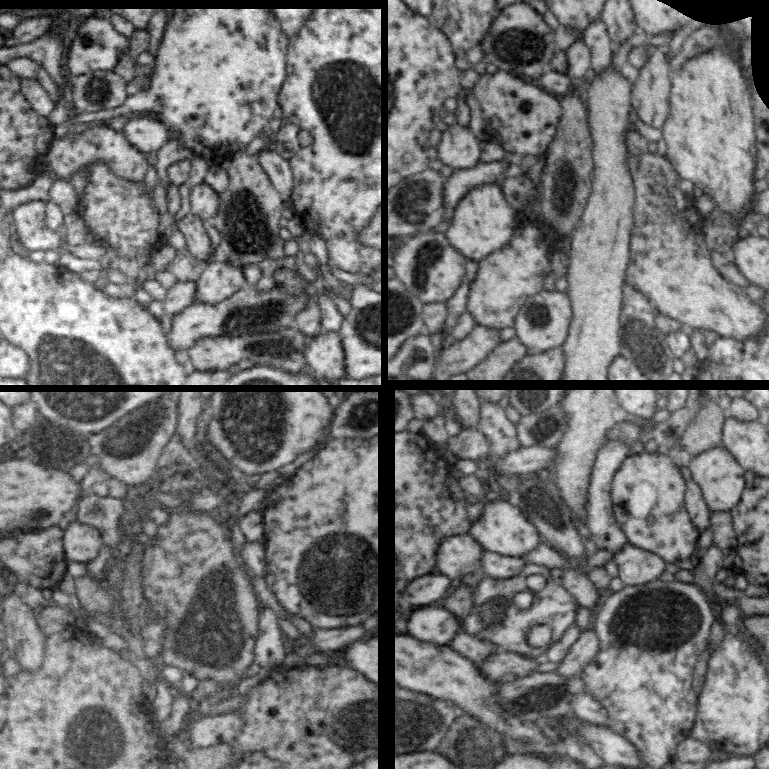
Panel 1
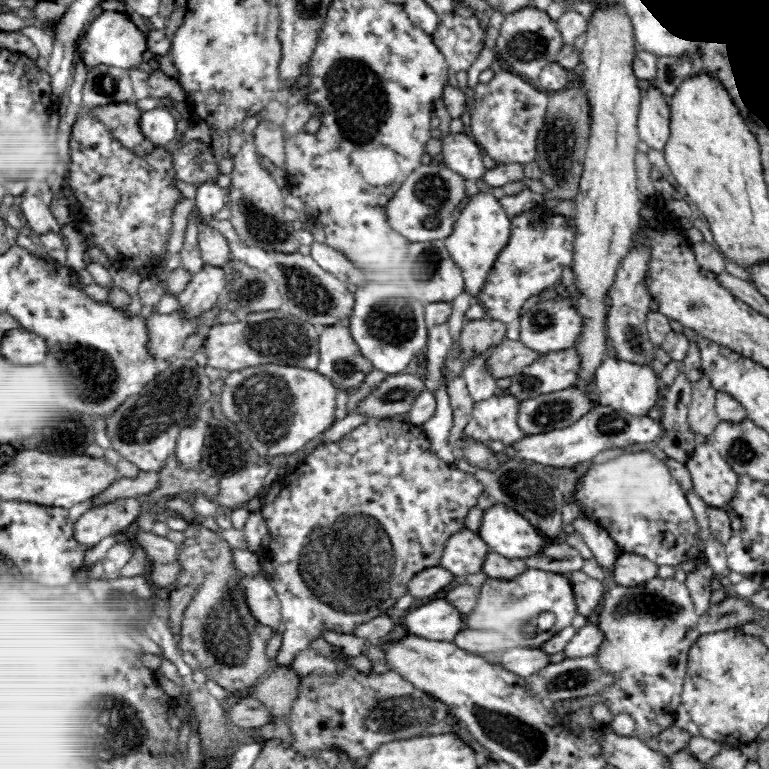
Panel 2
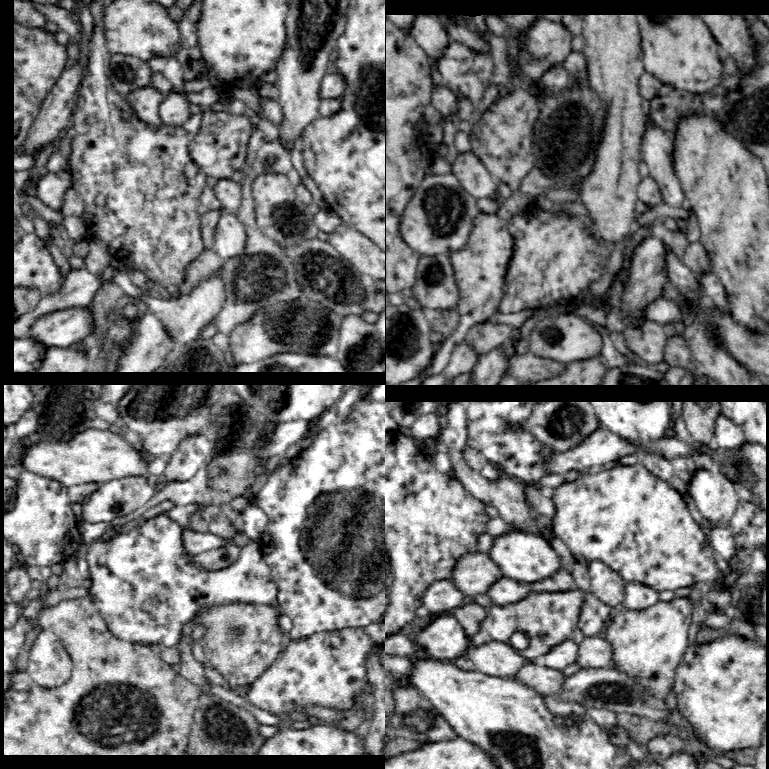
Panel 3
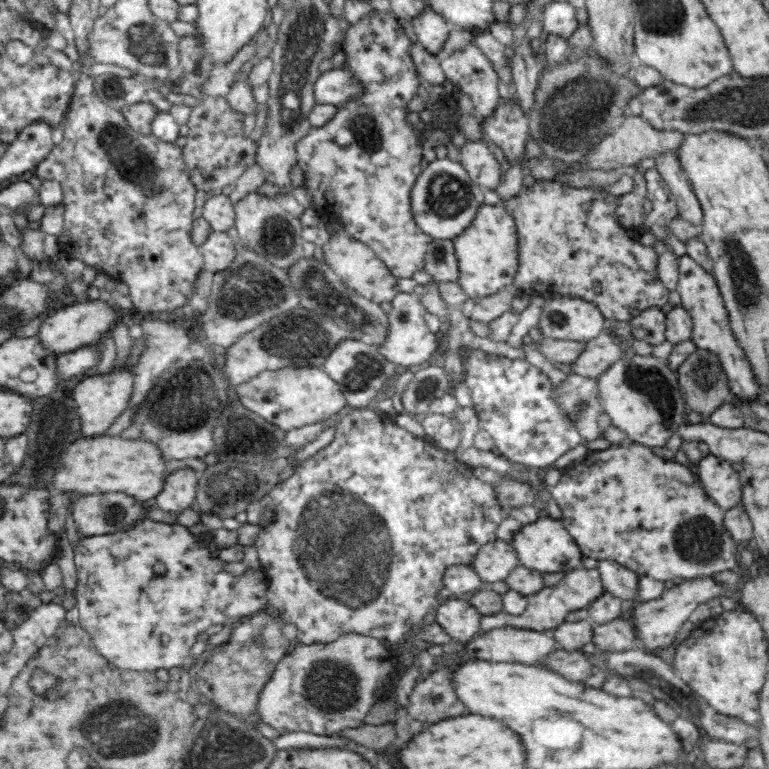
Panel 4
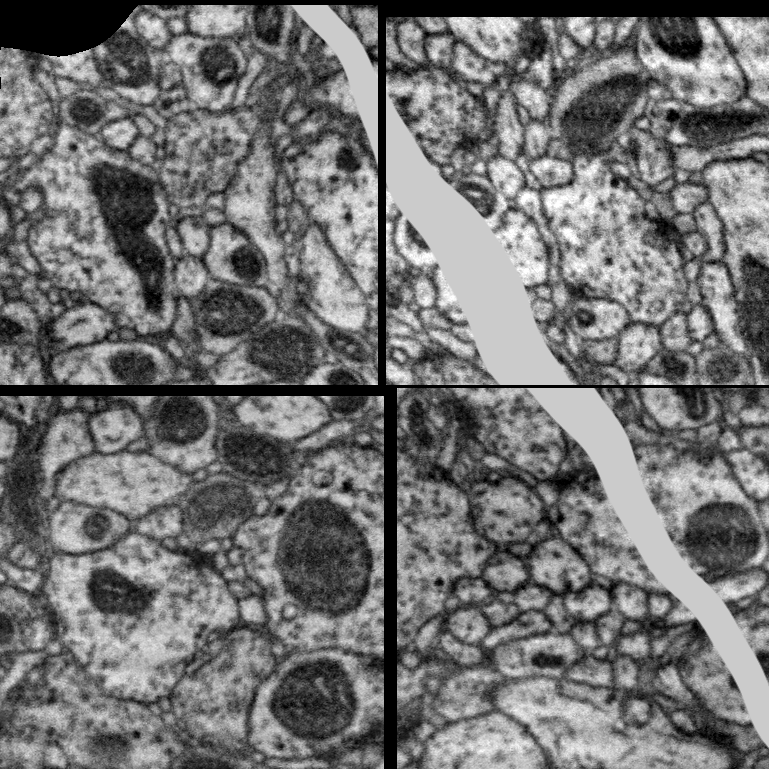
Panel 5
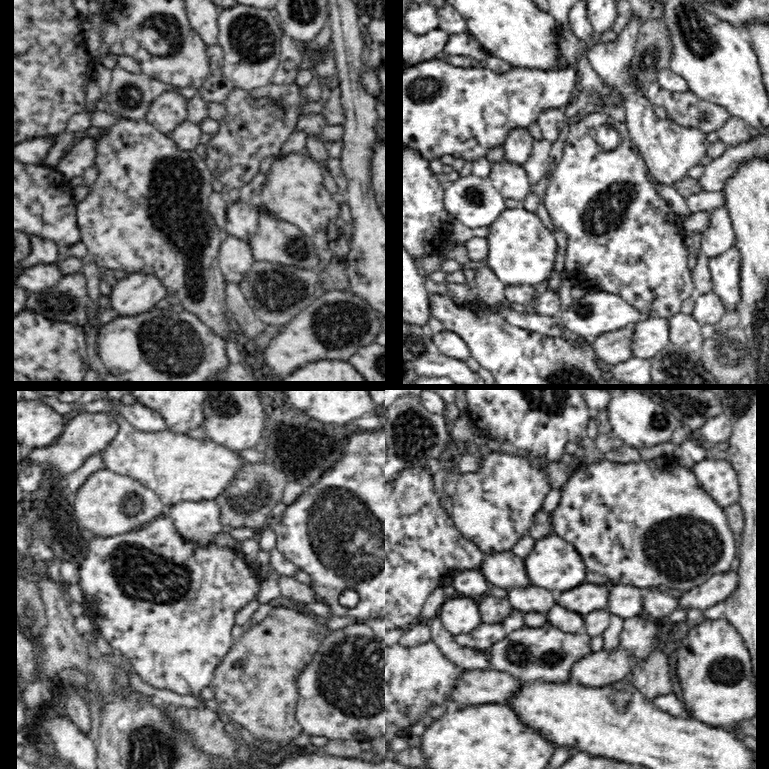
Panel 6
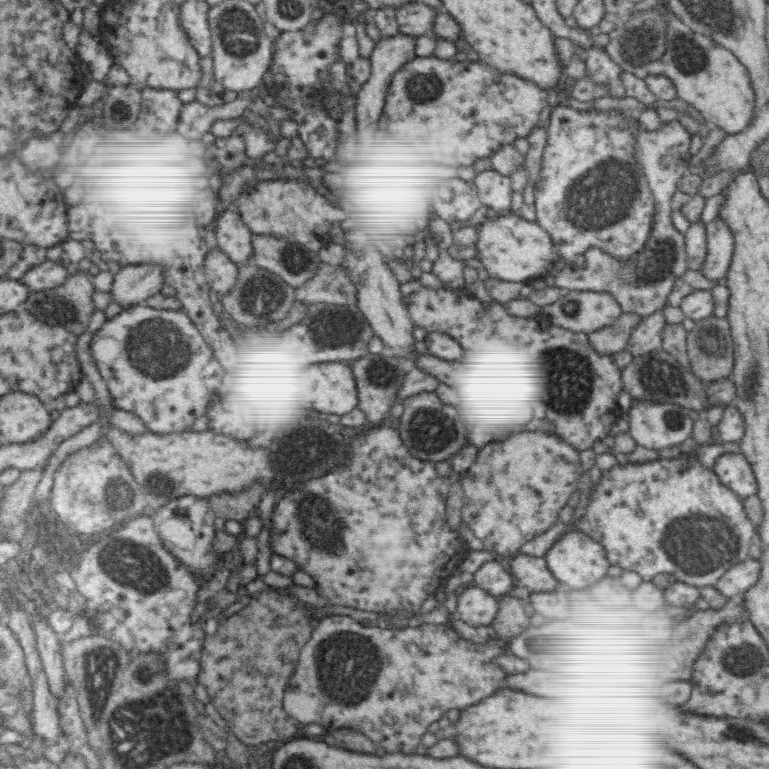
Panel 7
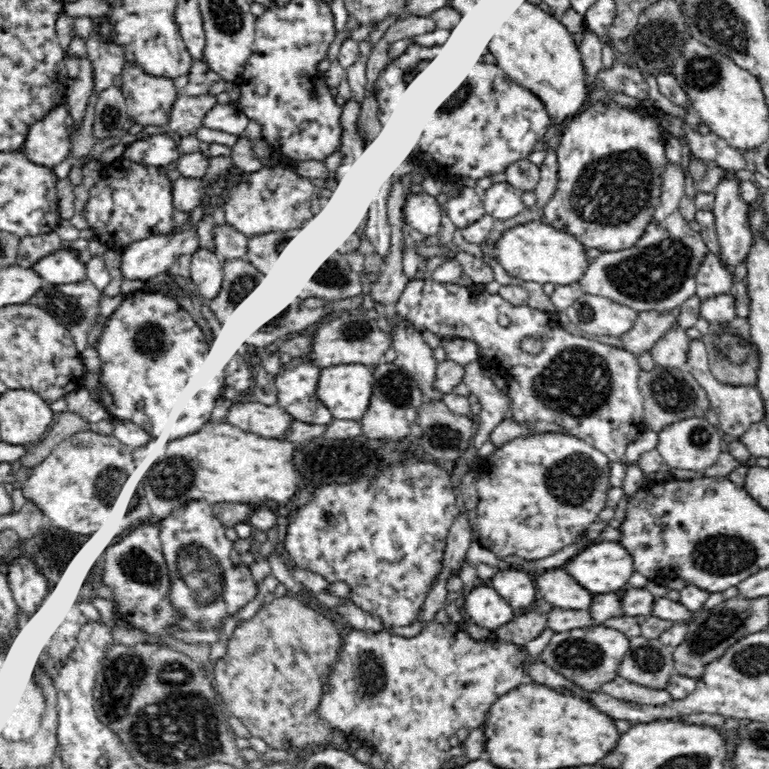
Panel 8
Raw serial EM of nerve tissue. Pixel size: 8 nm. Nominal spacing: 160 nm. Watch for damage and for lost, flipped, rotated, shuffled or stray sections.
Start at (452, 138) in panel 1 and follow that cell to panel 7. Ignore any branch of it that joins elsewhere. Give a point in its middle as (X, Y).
(495, 191)

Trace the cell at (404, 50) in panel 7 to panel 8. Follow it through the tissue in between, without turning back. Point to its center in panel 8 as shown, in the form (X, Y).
(379, 230)

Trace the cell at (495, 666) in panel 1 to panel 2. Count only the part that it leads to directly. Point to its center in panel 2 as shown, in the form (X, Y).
(526, 662)

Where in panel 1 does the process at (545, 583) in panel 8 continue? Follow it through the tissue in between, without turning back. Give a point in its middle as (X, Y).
(460, 556)

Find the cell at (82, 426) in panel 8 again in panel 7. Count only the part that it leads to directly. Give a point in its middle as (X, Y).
(17, 499)

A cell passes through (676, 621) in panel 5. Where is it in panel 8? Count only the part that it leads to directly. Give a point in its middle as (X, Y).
(765, 584)

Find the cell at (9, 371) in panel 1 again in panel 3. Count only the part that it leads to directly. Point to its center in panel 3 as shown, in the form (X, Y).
(63, 329)

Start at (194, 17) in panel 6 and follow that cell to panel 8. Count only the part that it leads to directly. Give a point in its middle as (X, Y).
(190, 19)

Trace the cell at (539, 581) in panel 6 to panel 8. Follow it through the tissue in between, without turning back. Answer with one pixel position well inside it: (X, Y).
(604, 566)

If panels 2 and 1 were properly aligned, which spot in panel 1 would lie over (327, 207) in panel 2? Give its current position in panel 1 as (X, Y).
(323, 216)

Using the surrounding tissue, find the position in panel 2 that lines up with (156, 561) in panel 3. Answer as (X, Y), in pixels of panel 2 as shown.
(152, 576)

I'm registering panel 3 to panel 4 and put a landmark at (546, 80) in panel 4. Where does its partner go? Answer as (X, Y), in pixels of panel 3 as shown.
(547, 95)

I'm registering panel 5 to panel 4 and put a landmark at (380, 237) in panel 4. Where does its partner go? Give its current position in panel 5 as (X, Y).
(347, 258)

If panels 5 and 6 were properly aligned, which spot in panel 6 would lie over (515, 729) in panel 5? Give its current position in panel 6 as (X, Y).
(497, 727)

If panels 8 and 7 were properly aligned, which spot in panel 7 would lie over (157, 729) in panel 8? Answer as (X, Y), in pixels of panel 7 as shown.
(139, 717)

